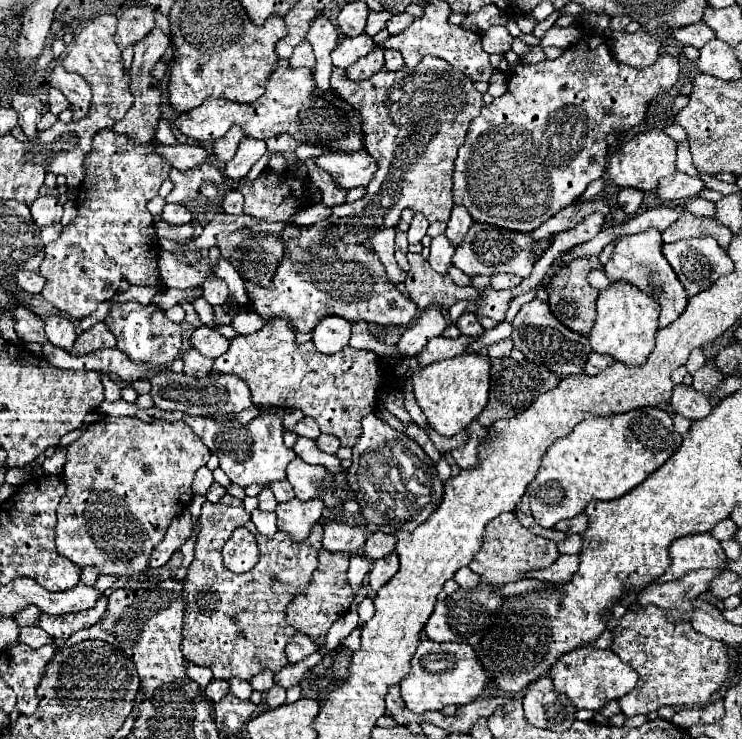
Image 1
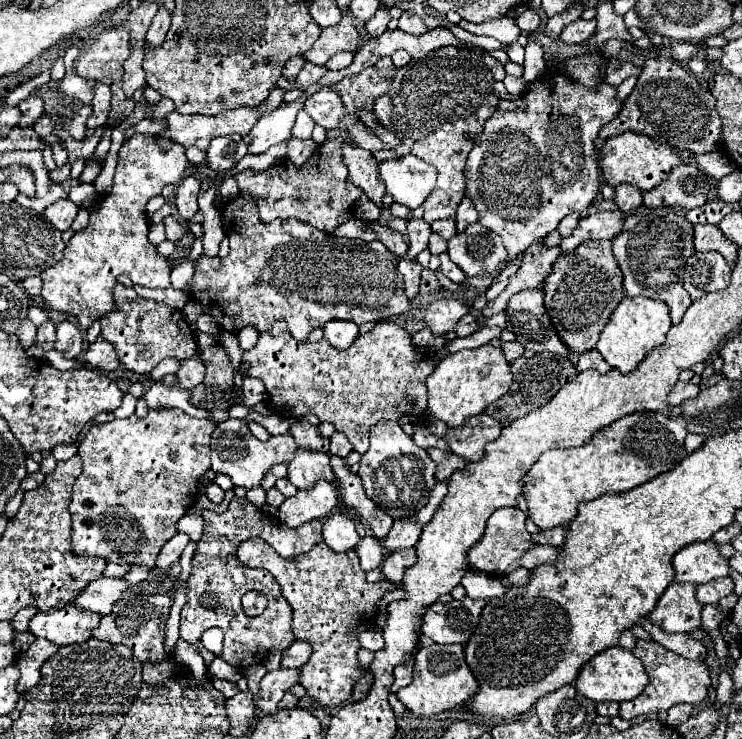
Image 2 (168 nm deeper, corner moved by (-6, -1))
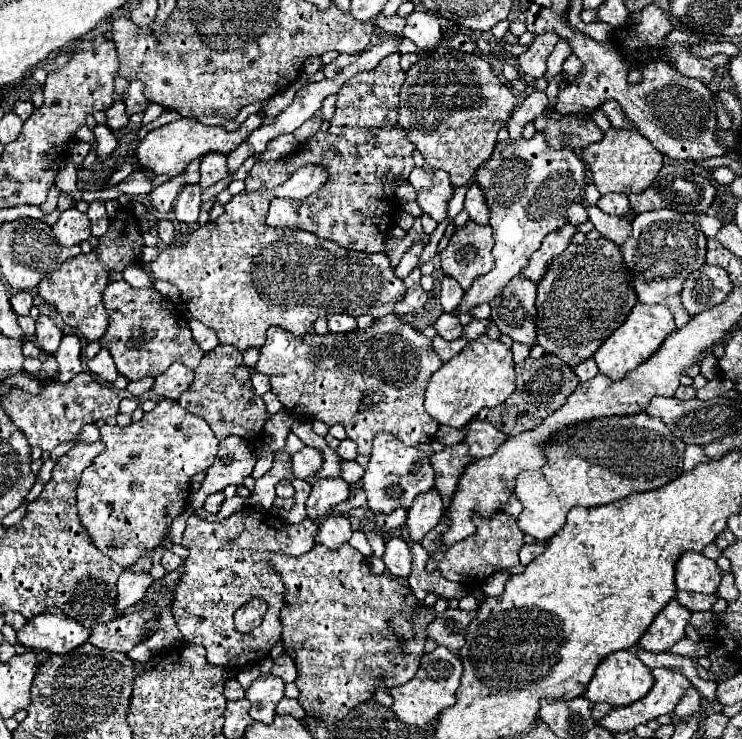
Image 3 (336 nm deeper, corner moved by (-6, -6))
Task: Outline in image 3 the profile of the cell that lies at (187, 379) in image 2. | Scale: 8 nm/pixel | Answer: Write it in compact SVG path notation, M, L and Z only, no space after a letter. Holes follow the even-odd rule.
M172 364L168 372L164 372L164 376L156 378L152 392L160 398L178 400L180 394L190 388L192 378L194 378L194 372L190 368L186 368L184 364Z

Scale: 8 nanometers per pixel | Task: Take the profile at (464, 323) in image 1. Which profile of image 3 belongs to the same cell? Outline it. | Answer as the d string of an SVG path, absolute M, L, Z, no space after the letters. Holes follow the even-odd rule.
M442 314L436 320L434 328L444 340L456 340L462 336L462 324L458 322L458 318L454 314Z

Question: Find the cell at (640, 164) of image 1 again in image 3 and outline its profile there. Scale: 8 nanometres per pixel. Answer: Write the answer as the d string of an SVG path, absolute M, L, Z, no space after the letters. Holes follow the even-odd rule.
M610 128L600 142L584 148L580 158L586 162L600 194L610 194L610 192L640 194L654 182L656 174L664 164L664 156L644 136L640 136L640 132L616 130L616 128Z

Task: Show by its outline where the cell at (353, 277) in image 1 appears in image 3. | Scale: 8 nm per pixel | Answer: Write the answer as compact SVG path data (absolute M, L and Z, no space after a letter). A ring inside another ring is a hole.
M306 164L274 190L242 192L234 196L224 206L224 214L220 214L216 220L210 220L206 226L198 226L184 246L162 248L158 258L152 260L148 272L152 272L152 278L156 280L172 282L180 290L190 314L204 326L214 328L218 332L220 344L230 344L238 352L262 348L264 332L270 326L280 326L294 336L304 336L312 332L312 324L320 316L350 314L358 318L362 314L370 314L372 318L384 318L386 314L392 314L394 304L404 298L406 288L404 282L396 278L388 256L350 252L334 242L320 240L310 232L302 232L298 228L272 228L266 224L266 212L272 198L301 200L322 188L326 182L328 170L324 166Z

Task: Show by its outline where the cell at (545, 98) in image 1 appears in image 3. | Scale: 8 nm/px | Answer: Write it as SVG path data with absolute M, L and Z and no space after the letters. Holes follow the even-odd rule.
M536 132L532 140L522 138L516 142L506 140L496 144L494 154L486 160L486 166L478 170L474 182L484 190L492 212L490 226L496 238L492 250L496 266L486 276L474 280L456 312L468 312L478 304L496 298L502 288L528 264L532 252L540 248L542 238L566 224L566 208L582 196L586 184L586 164L570 148L550 148L544 136Z

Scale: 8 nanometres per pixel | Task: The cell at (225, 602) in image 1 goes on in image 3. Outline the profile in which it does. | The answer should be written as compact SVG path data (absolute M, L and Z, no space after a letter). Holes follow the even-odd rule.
M248 508L248 510L236 512L222 522L208 522L198 516L190 516L188 526L184 530L184 538L182 538L182 546L186 546L190 550L190 554L184 560L184 572L174 590L174 600L172 600L172 616L178 624L178 630L182 632L184 640L206 646L208 662L214 666L232 668L236 672L246 666L260 664L270 654L270 650L280 642L280 634L282 634L280 610L284 606L282 578L268 564L266 550L280 550L286 556L302 556L310 548L314 548L316 532L318 532L318 524L310 518L306 518L300 524L288 524L286 520L272 516L270 512L266 512L262 508ZM252 598L262 598L268 604L268 612L264 616L264 622L254 632L240 634L234 628L232 616L244 602L248 602Z

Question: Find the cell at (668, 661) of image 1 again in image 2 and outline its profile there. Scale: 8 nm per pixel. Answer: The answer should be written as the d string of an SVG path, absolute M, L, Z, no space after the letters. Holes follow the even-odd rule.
M638 639L636 647L632 649L632 653L642 661L642 665L646 667L646 673L650 677L646 689L632 701L622 701L620 703L620 717L622 719L634 719L640 715L650 715L650 713L658 713L662 709L670 709L672 705L678 703L702 703L708 697L708 689L710 689L710 669L704 661L690 661L686 657L680 657L674 651L664 649L662 645L654 643L654 641L644 641Z

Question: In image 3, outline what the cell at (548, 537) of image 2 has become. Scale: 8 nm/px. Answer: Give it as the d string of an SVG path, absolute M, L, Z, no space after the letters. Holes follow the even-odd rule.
M524 544L522 548L520 548L520 564L528 564L528 562L532 562L538 554L542 554L544 552L544 544L532 544L532 546L528 546L528 544Z

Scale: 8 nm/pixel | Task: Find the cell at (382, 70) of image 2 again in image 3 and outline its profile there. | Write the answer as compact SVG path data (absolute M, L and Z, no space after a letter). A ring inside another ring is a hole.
M394 52L372 68L372 72L360 72L344 82L338 92L336 112L326 132L320 130L310 136L302 146L280 160L258 162L252 168L246 176L246 190L276 188L286 182L292 172L308 163L322 164L330 172L328 182L320 192L306 200L274 198L266 218L268 226L308 230L322 240L332 240L342 248L356 252L388 254L386 242L392 238L390 226L400 212L394 186L400 178L408 180L414 168L416 150L408 140L408 130L398 124L398 92L406 78L406 72L400 66L400 56L400 52Z

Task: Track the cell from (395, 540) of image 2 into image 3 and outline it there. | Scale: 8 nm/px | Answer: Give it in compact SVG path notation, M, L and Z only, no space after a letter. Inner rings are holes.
M434 488L424 492L424 496L418 496L412 508L408 510L408 520L406 520L410 538L414 542L422 542L424 536L440 522L444 508L446 508L444 500Z

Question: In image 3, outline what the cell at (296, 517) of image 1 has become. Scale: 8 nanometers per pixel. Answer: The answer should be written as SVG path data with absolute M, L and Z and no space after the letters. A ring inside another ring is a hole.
M324 478L312 486L306 502L308 518L324 518L330 514L332 504L340 504L350 496L350 484L344 478Z

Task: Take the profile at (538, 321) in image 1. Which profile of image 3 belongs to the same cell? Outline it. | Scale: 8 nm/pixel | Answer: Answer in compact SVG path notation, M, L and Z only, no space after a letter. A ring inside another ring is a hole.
M514 276L508 282L508 288L490 300L492 320L502 334L508 334L514 342L534 346L536 344L536 284L528 278Z

